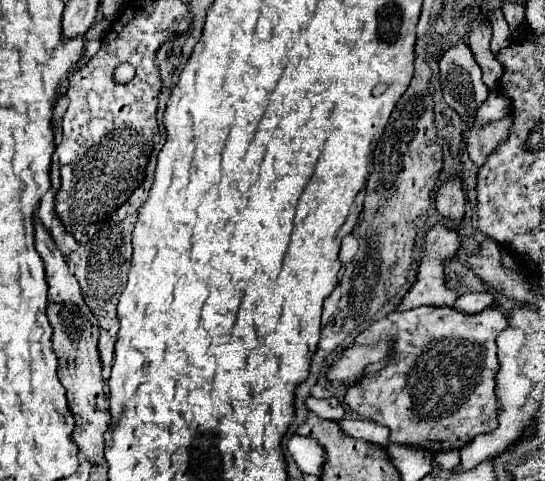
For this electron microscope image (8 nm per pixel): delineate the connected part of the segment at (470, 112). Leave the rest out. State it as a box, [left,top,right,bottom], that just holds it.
[439,41,489,119]

